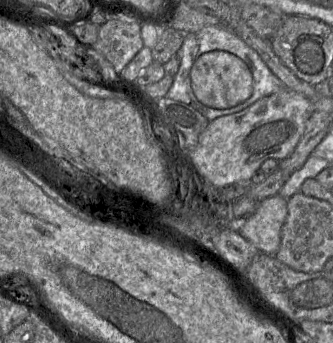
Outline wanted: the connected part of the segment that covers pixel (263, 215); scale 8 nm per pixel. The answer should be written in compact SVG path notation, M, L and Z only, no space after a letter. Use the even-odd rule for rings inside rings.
M275 195L259 202L239 233L260 253L275 256L281 244L281 229L287 216L287 198Z

